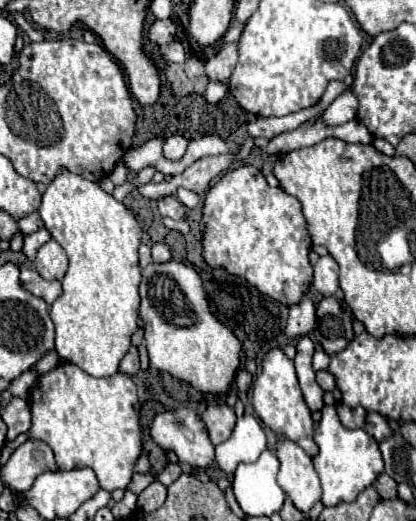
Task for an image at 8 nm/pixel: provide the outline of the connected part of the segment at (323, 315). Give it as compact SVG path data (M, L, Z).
M325 297L317 305L317 327L313 331L313 337L317 343L321 343L325 353L339 353L353 339L351 323L353 317L343 307L343 303L337 297Z

